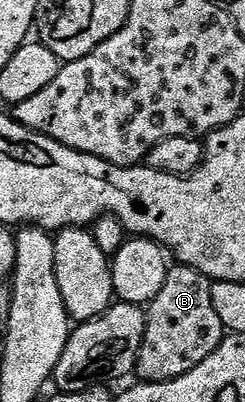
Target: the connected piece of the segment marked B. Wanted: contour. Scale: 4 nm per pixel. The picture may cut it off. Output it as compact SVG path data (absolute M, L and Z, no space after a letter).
M184 265L170 266L167 281L163 281L163 289L159 289L159 297L148 304L145 316L145 336L137 358L138 380L146 383L166 383L175 377L183 377L195 369L195 365L203 365L227 334L223 321L219 321L219 313L215 313L215 301L211 301L211 289L214 280L208 279L203 273Z

